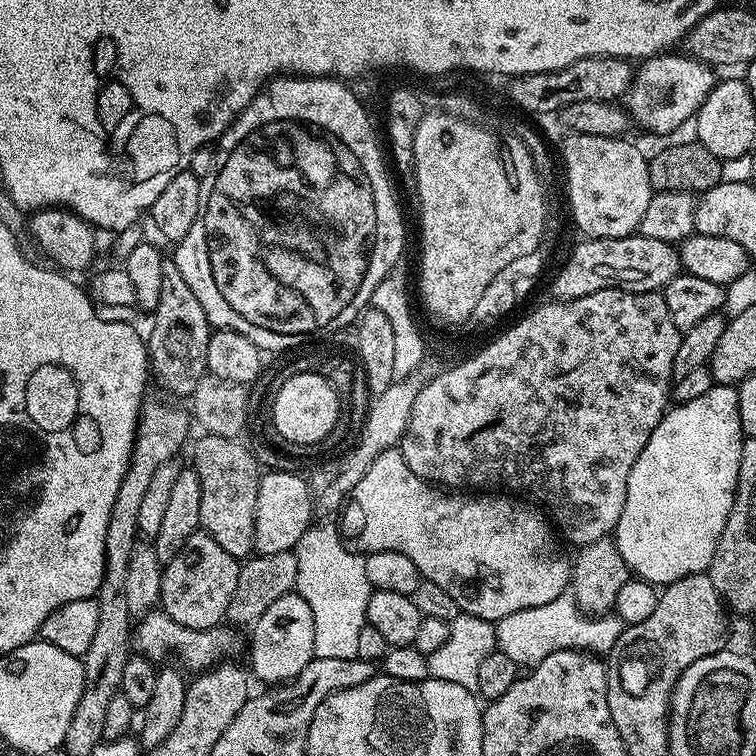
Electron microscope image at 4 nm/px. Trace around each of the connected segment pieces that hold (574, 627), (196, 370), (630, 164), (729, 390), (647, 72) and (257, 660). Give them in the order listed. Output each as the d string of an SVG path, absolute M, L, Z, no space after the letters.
M565 592L544 606L515 611L514 614L497 621L495 625L497 649L522 668L524 666L533 668L543 658L549 657L558 650L577 648L599 656L611 653L614 642L626 627L612 612L596 617L582 613L570 592Z
M170 256L162 262L161 297L152 316L154 324L146 336L151 373L155 381L157 378L161 386L170 392L169 395L191 397L198 382L208 374L207 347L212 327L201 302L187 285L175 259Z
M590 134L569 135L564 144L564 168L568 171L568 190L566 204L570 209L570 220L584 231L585 237L593 240L602 238L622 238L631 236L642 222L642 214L646 214L646 206L650 206L653 190L648 173L648 156L640 153L628 138L598 137Z
M716 384L706 390L702 398L676 404L665 411L654 434L650 434L650 442L646 442L642 454L638 454L634 470L630 470L630 478L626 482L626 506L622 506L622 518L618 518L614 529L616 549L627 562L633 577L657 586L667 586L690 574L707 573L718 538L722 538L726 518L734 506L743 445L744 431L740 425L735 387Z
M676 54L650 56L643 61L635 69L626 95L626 111L629 117L660 136L668 136L671 132L678 131L687 120L689 123L718 83L717 69L713 65L703 64L691 54L672 55Z
M293 590L282 594L265 612L262 618L258 618L256 623L251 625L252 632L252 668L250 672L264 683L264 686L279 686L287 681L293 680L316 655L314 650L314 614L310 614L310 606L306 598L302 598L300 593Z

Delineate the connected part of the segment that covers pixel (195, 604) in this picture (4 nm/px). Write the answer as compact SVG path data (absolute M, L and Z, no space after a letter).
M198 530L186 542L186 546L178 550L176 557L164 565L159 607L170 618L174 618L178 626L206 630L223 625L230 598L234 598L234 589L238 587L240 565L241 561L226 554L226 550L214 542L211 534Z

